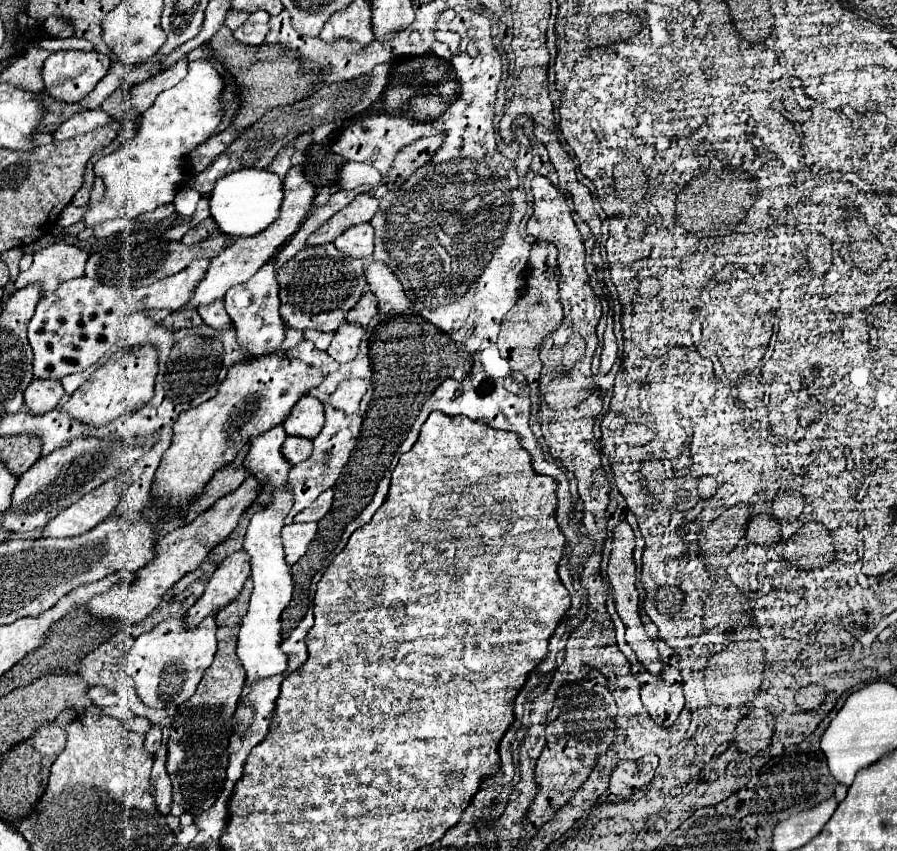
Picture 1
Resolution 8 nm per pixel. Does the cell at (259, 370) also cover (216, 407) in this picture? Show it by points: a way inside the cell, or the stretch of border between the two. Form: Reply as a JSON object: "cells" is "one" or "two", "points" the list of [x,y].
{"cells":"one","points":[[220,412]]}

